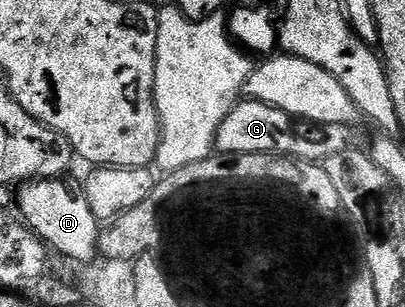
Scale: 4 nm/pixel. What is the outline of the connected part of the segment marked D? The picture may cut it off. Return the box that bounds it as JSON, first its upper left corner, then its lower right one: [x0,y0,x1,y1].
[18,178,100,265]

